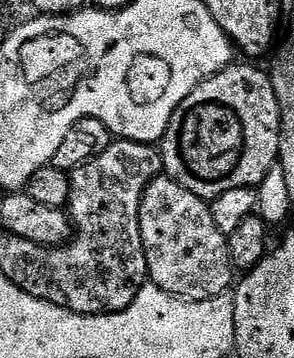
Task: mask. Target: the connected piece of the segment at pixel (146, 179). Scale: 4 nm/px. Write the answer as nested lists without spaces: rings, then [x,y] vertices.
[[[117,138],[102,154],[94,157],[94,161],[71,172],[66,214],[71,219],[75,234],[65,247],[51,248],[52,259],[48,259],[48,263],[52,263],[52,267],[48,267],[48,263],[40,263],[40,267],[28,275],[28,283],[23,283],[20,290],[76,315],[116,315],[125,311],[136,300],[136,294],[148,279],[140,232],[140,206],[150,181],[157,178],[161,171],[162,156],[153,144]]]

